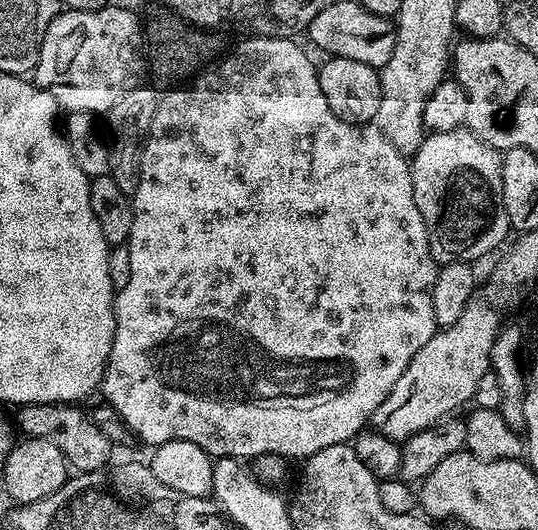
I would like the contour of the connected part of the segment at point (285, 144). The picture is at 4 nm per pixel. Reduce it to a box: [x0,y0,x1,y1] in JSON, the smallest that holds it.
[100,35,439,459]

